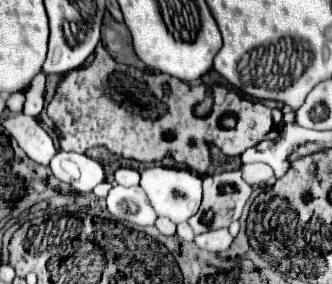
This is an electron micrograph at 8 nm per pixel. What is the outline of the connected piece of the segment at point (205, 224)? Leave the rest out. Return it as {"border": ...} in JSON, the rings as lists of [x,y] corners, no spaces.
{"border":[[[240,170],[204,176],[204,200],[196,216],[188,220],[196,234],[228,228],[240,218],[254,188],[242,178]]]}

